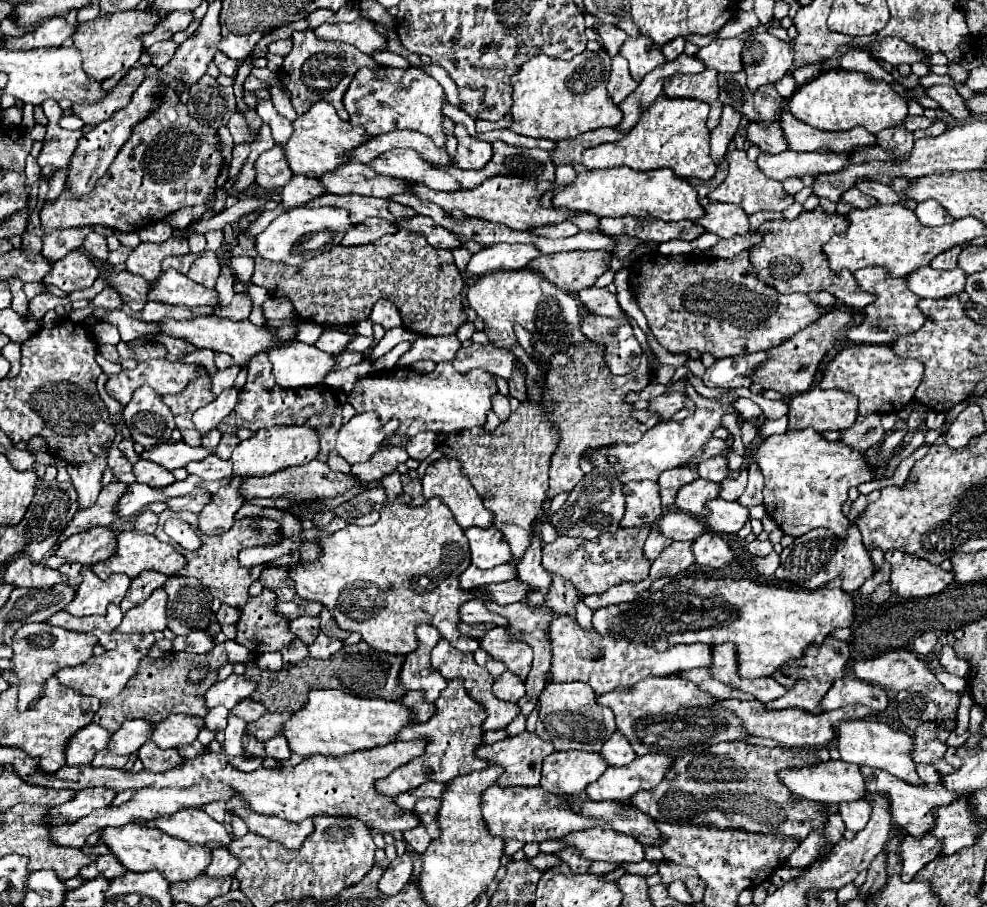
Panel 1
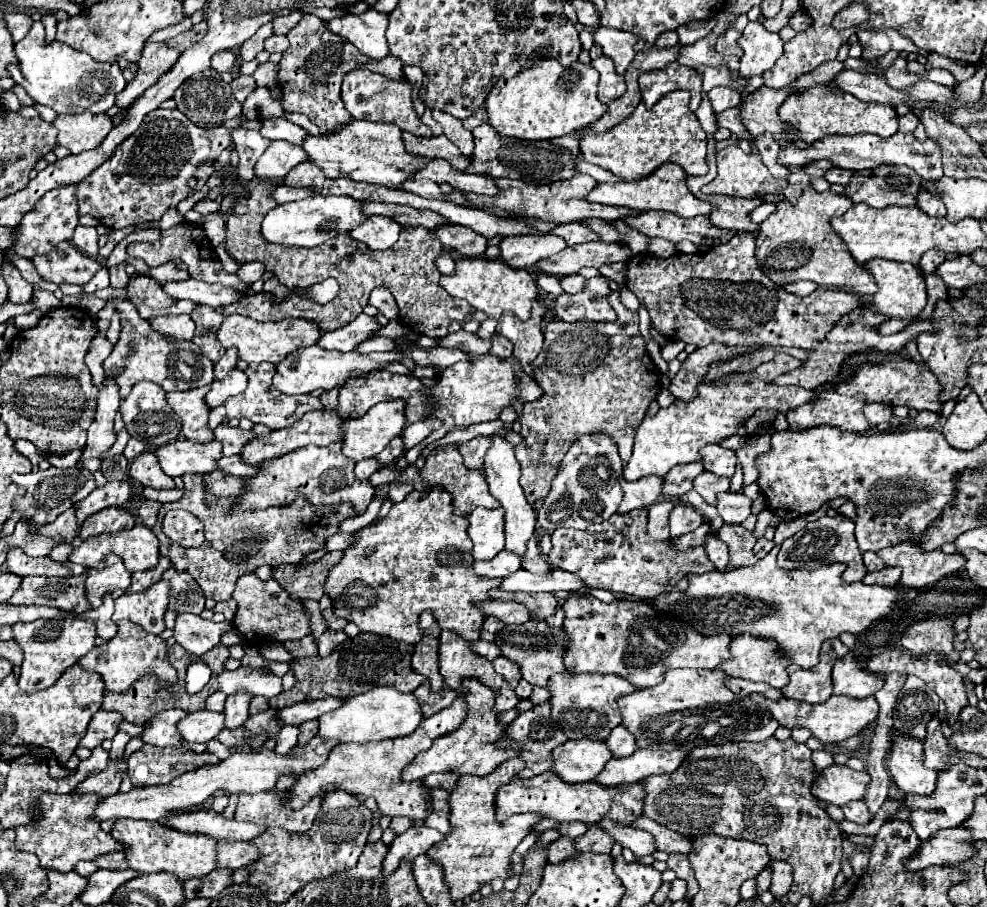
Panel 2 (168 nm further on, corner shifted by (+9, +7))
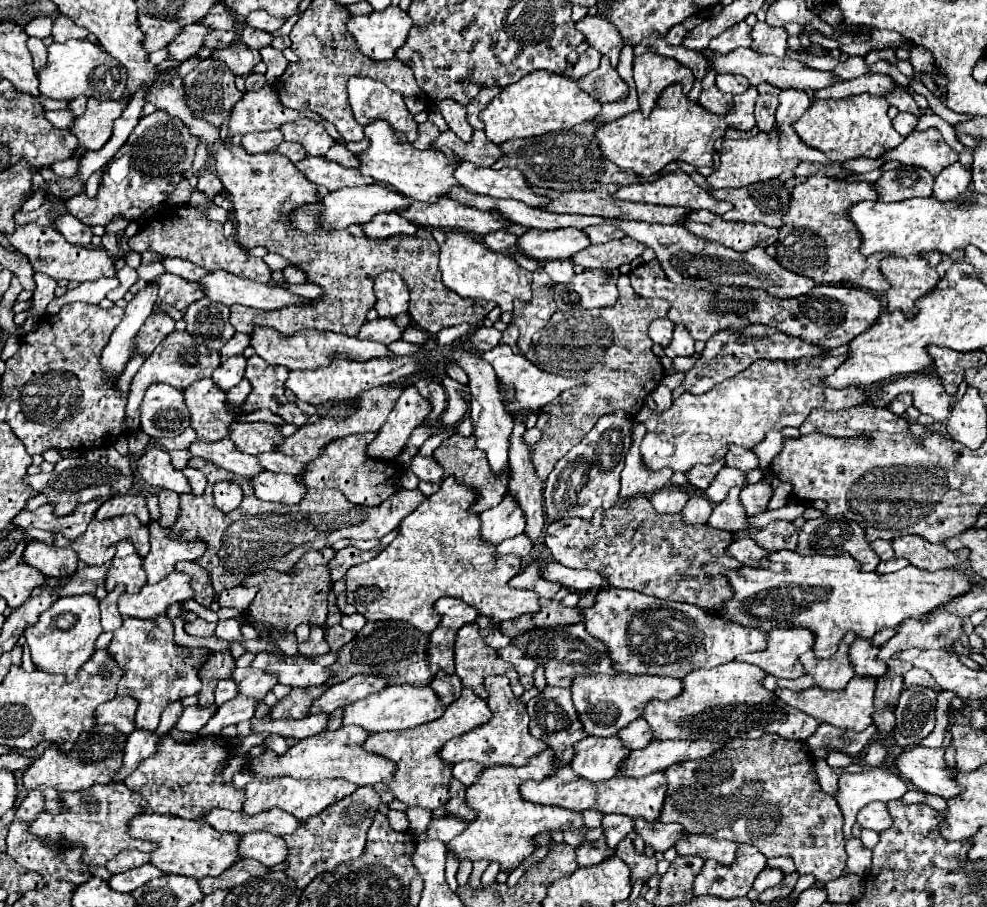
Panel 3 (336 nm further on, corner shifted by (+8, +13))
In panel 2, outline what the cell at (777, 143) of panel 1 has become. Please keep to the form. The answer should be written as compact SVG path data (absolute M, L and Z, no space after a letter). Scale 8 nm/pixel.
M728 109L728 111L722 111L722 113L716 113L716 121L720 127L726 127L732 135L736 137L742 137L742 139L752 139L748 135L748 131L744 131L744 125L740 123L740 109Z

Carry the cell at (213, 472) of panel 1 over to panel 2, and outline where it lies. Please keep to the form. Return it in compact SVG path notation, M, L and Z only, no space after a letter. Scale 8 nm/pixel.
M234 455L234 457L222 457L218 461L220 469L228 475L240 475L240 477L248 477L248 475L256 475L260 469L258 467L252 467L248 465L240 455Z

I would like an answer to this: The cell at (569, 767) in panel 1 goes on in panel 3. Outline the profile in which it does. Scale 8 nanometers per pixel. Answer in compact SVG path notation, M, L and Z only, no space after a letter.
M585 737L575 745L571 769L589 781L605 781L617 775L619 763L629 755L629 749L613 737Z

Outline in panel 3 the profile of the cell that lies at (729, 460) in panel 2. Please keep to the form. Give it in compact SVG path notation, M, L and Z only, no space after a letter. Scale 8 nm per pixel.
M729 445L729 453L725 453L725 463L729 467L741 469L741 471L749 471L749 469L755 469L759 465L753 451L739 447L739 445Z

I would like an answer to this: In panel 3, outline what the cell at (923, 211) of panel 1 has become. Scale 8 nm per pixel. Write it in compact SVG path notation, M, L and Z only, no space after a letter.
M953 163L943 169L935 177L933 185L933 197L937 201L951 201L953 197L959 197L967 191L967 185L971 181L971 167L963 167L961 163Z

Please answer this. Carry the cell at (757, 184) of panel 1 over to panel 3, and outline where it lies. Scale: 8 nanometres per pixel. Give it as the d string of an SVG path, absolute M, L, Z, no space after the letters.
M777 131L769 135L765 133L757 133L755 137L749 139L725 139L723 141L723 149L721 149L721 165L715 173L711 173L707 177L707 183L713 189L731 189L731 187L745 187L757 181L767 181L767 179L775 179L783 173L785 169L785 161L781 159L779 151L777 151Z

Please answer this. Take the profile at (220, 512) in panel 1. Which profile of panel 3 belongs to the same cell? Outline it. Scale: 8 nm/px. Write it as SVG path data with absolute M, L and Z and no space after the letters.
M363 433L363 435L349 435L341 437L337 441L331 441L321 453L317 455L315 461L307 463L305 469L297 475L301 481L305 481L307 487L315 489L339 489L351 503L357 505L379 505L383 503L389 495L393 495L397 489L401 489L401 473L403 467L397 463L383 463L377 459L371 459L365 455L365 447L373 441L375 433Z

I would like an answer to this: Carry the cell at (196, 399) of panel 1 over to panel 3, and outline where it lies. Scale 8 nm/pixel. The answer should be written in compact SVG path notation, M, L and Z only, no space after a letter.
M201 379L183 389L183 397L191 415L191 427L201 441L219 441L227 437L233 417L241 413L241 407L229 409L225 391L217 389L211 379Z

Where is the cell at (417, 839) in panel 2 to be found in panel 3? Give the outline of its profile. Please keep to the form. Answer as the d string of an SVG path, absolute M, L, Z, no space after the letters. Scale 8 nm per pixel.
M439 817L439 819L433 819L425 831L425 837L427 839L439 839L443 843L449 843L455 835L461 833L461 829L465 829L467 825L457 821L455 817Z

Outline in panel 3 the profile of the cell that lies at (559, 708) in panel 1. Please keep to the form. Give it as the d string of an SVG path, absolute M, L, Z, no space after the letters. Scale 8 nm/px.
M577 675L571 681L573 705L577 709L579 721L589 735L609 737L621 727L629 725L633 719L641 717L641 709L651 699L671 699L681 691L681 679L671 677L651 677L651 675Z

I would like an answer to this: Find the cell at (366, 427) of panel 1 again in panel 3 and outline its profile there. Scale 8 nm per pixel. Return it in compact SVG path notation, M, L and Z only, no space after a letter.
M409 385L401 391L397 405L393 405L389 419L377 431L375 439L367 445L367 453L373 459L395 459L403 445L407 443L411 431L427 417L431 411L429 403L419 395L419 391Z

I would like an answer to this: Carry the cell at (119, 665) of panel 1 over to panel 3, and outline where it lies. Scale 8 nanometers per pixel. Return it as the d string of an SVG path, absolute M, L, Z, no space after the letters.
M167 615L143 621L135 617L123 617L123 625L115 631L109 643L109 655L123 669L123 677L117 687L117 695L135 693L141 701L141 711L135 715L135 729L155 731L159 725L161 711L185 695L195 695L201 689L199 667L205 659L205 649L193 649L193 653L183 653L173 643L173 625Z

